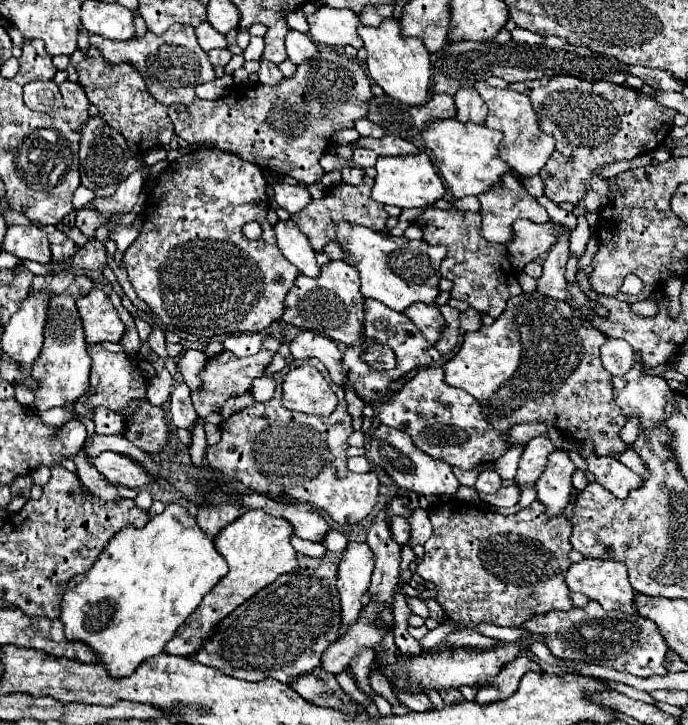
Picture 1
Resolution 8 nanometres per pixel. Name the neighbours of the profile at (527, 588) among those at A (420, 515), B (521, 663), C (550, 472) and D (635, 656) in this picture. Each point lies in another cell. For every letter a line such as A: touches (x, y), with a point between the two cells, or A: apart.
A: touches (431, 525)
B: apart
C: touches (545, 512)
D: touches (548, 612)

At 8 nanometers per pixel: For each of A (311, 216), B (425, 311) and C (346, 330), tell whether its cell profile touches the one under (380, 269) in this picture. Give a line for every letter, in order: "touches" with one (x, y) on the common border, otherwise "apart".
A: touches (356, 224)
B: touches (418, 302)
C: touches (358, 276)

